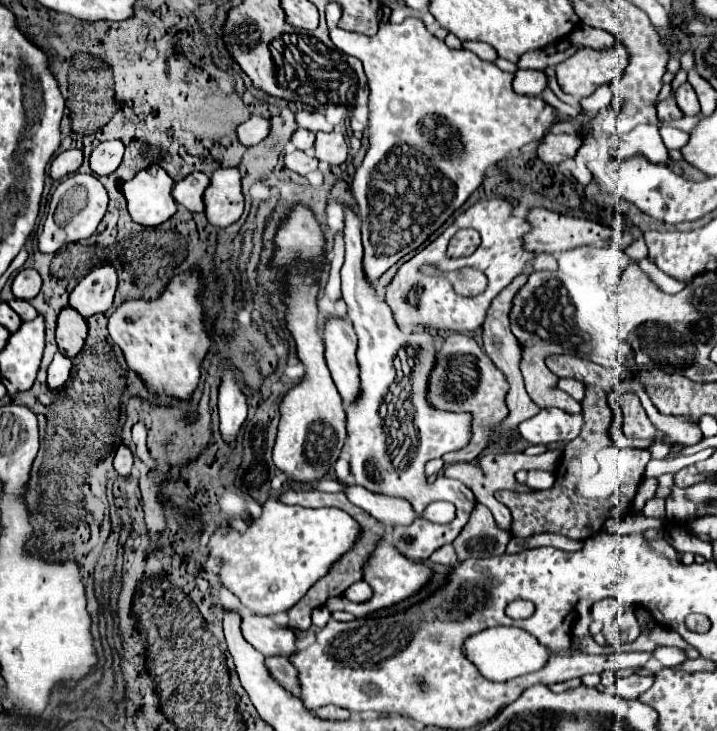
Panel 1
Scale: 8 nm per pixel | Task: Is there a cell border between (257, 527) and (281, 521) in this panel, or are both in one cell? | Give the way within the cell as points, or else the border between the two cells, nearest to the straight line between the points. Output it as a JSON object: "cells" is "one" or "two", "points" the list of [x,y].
{"cells":"one","points":[[269,523]]}

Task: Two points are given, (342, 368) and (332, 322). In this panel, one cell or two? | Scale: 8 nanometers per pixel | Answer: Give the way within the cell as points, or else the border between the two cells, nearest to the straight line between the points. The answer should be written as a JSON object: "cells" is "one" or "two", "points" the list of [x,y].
{"cells":"one","points":[[342,345]]}

